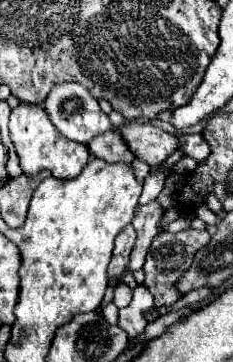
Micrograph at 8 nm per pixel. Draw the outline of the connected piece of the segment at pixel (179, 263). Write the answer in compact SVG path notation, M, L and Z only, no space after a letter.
M184 229L184 231L178 231L178 233L166 233L166 231L160 231L150 249L148 249L148 255L146 255L146 263L144 263L144 273L146 273L146 281L144 285L152 291L154 299L156 299L156 307L168 307L168 305L174 305L180 295L176 295L176 289L174 289L174 283L176 279L190 267L192 259L194 259L194 253L204 247L206 243L210 241L210 233L206 229L198 231L198 229Z

